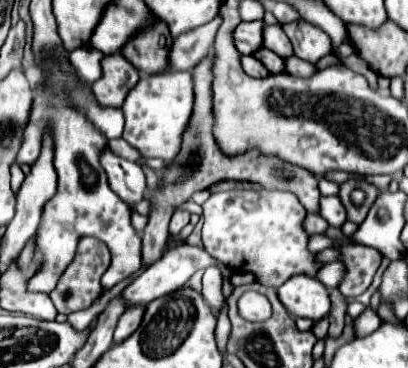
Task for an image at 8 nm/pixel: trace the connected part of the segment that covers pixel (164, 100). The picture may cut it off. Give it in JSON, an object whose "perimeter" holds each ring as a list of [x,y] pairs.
{"perimeter":[[[162,72],[154,76],[142,76],[130,90],[122,106],[126,128],[122,138],[132,144],[144,158],[174,160],[180,152],[182,134],[190,124],[194,112],[194,82],[190,72]]]}

